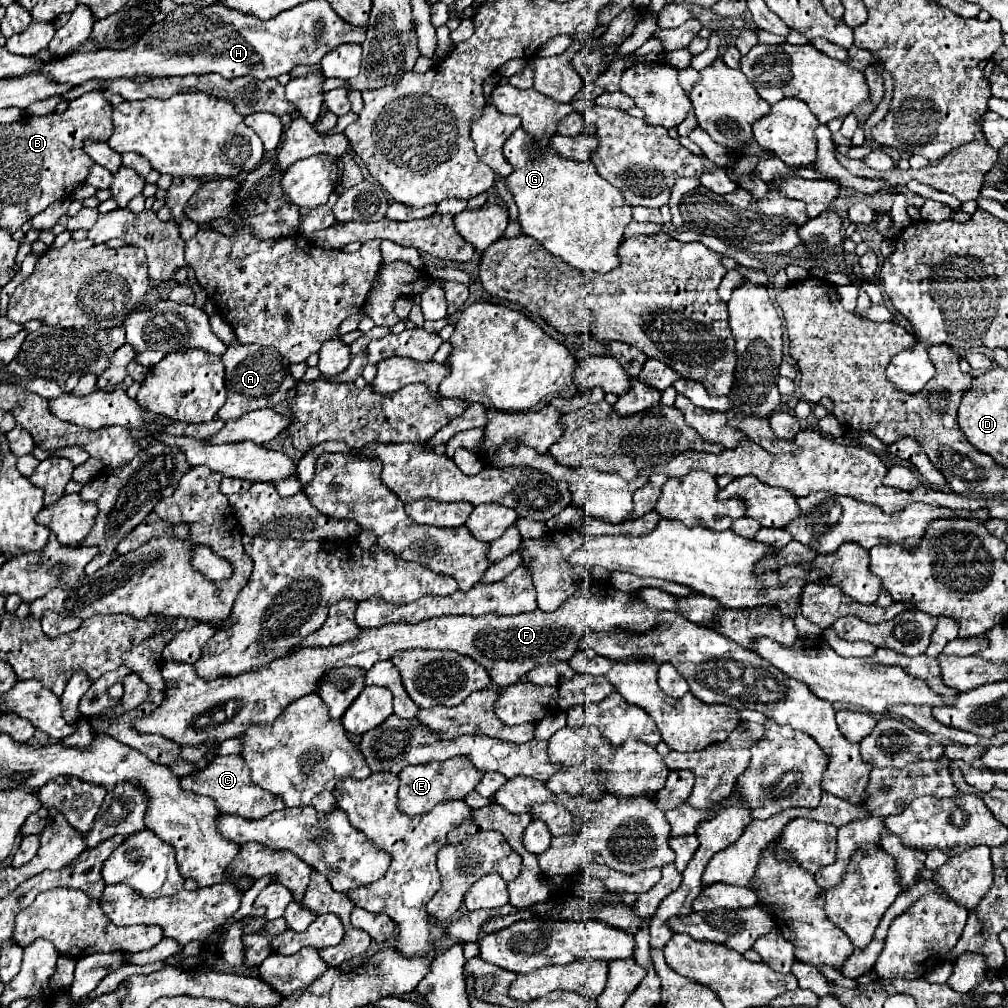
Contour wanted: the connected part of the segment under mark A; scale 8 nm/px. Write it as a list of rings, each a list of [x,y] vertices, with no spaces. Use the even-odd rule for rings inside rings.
[[[231,342],[227,352],[221,356],[225,364],[225,388],[227,388],[227,402],[217,412],[217,418],[221,420],[235,420],[251,410],[261,408],[275,408],[285,398],[295,396],[297,382],[293,380],[289,372],[289,360],[279,356],[275,348],[267,346],[245,346],[239,342]]]

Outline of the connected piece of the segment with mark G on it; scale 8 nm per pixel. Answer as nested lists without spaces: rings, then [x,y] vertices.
[[[517,128],[503,146],[503,156],[513,166],[513,172],[505,178],[505,186],[519,208],[521,232],[539,240],[547,252],[575,268],[595,272],[617,268],[617,248],[625,226],[633,218],[631,206],[619,188],[599,176],[595,164],[565,160],[557,152],[551,152],[549,146],[551,136],[535,140],[523,128]]]

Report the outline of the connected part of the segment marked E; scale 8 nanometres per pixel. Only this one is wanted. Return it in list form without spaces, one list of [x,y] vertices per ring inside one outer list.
[[[455,756],[455,758],[445,760],[445,762],[407,766],[399,774],[399,778],[401,778],[401,784],[399,784],[399,808],[401,808],[401,812],[407,812],[409,816],[415,816],[415,814],[429,812],[439,802],[463,798],[483,778],[483,772],[477,770],[471,764],[471,760],[467,760],[467,756]]]

